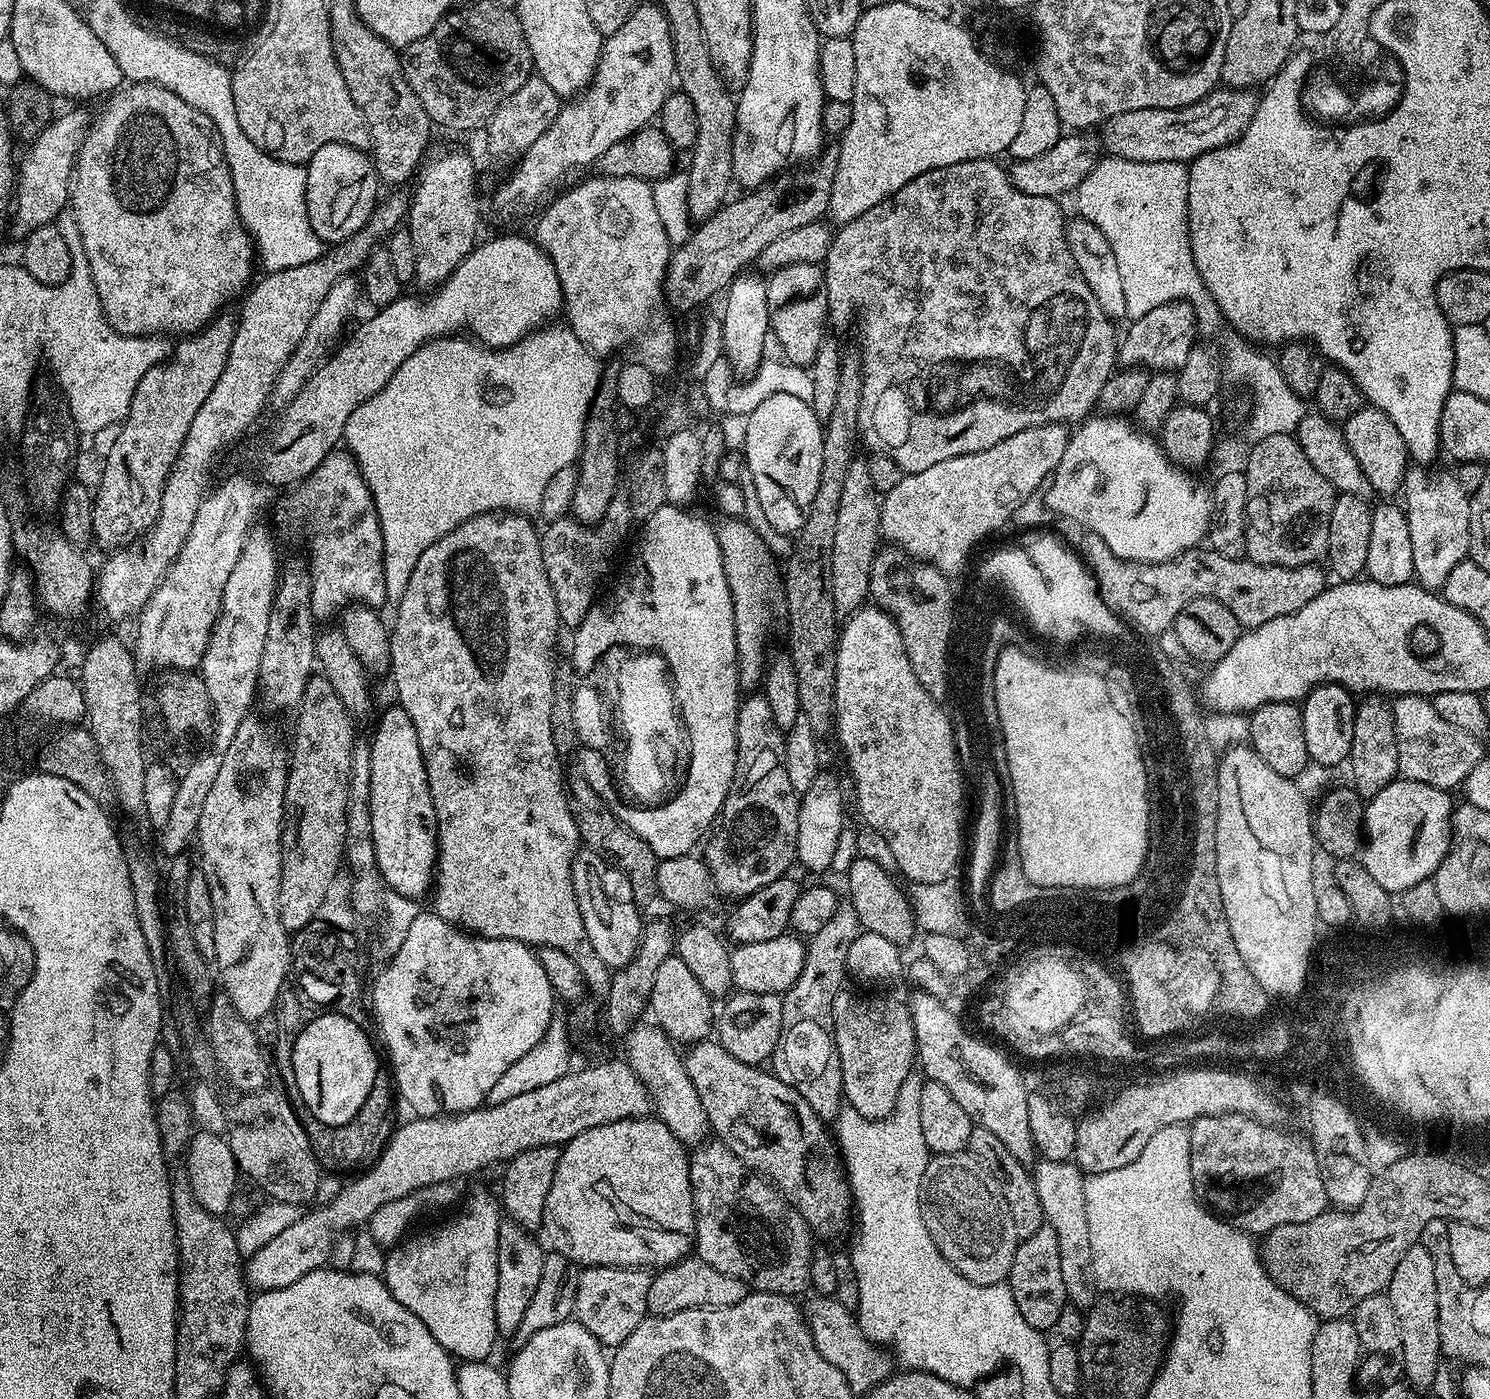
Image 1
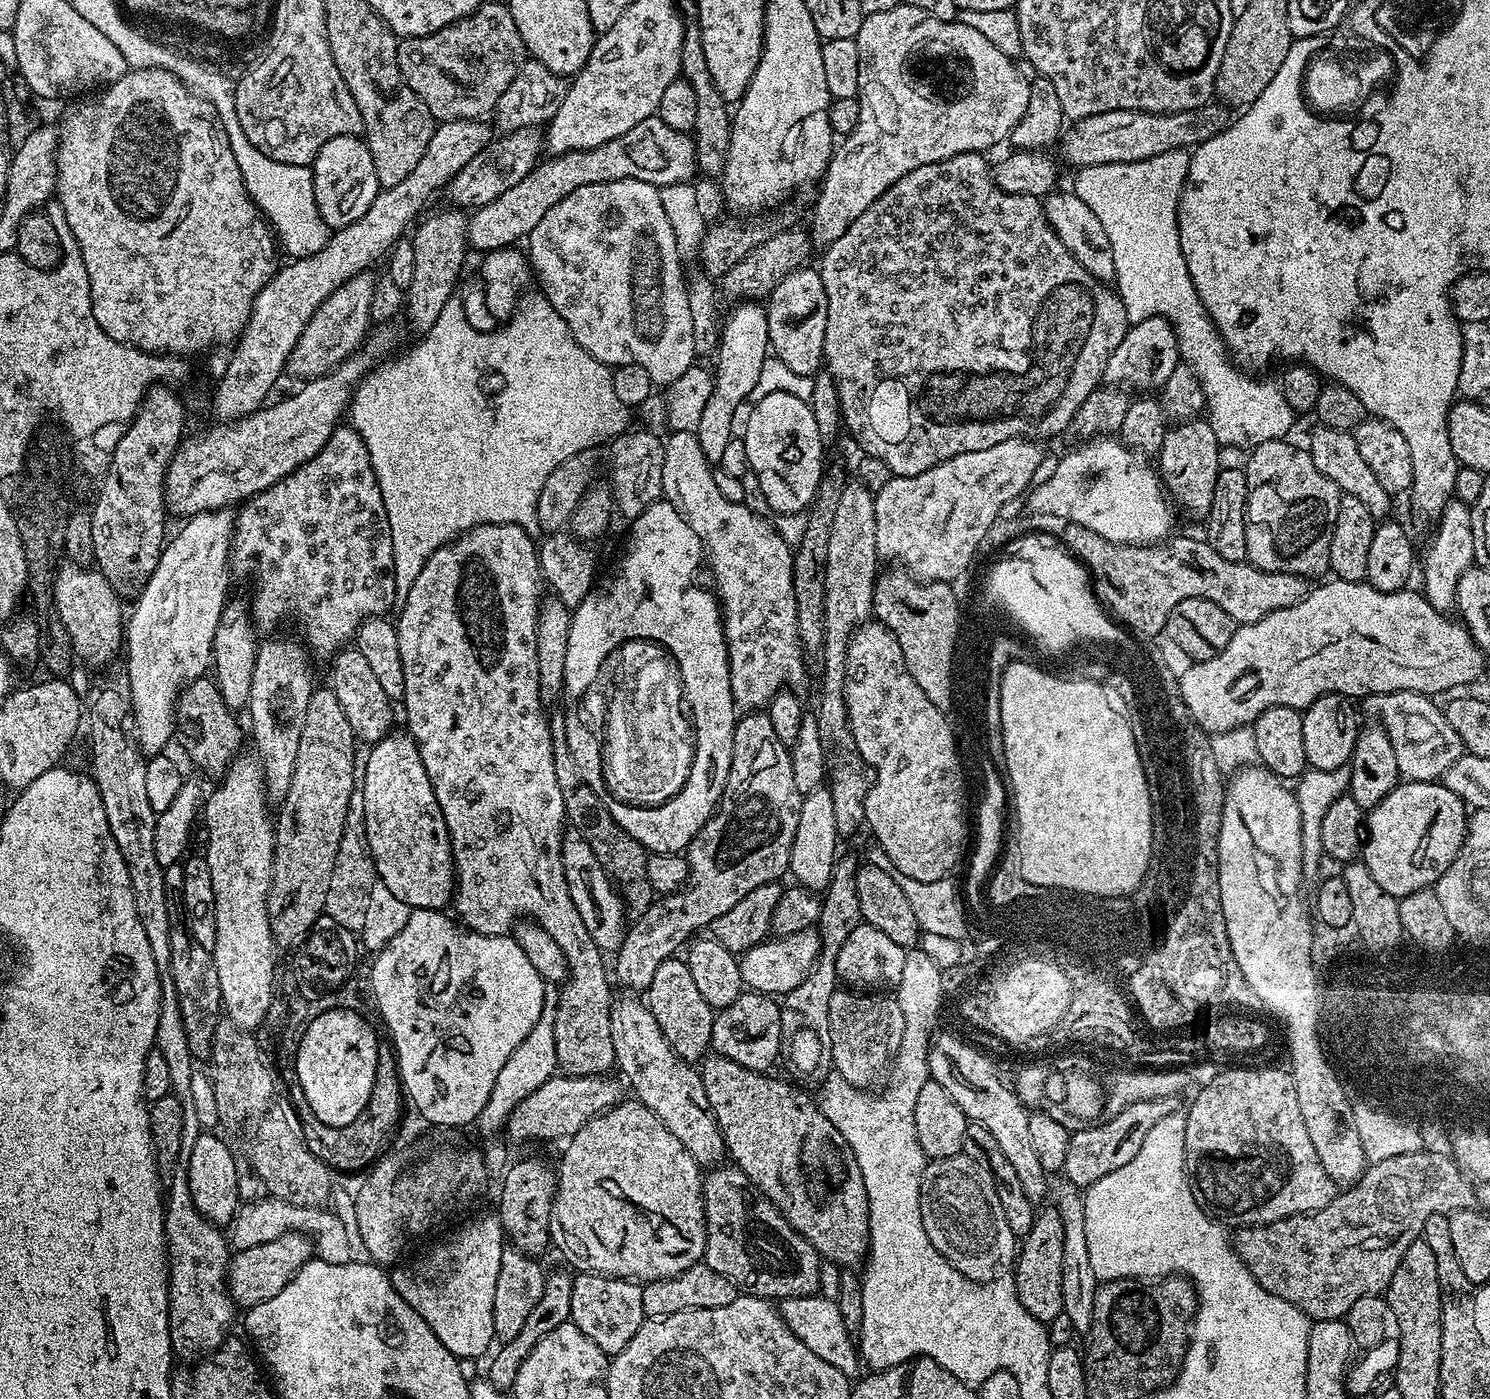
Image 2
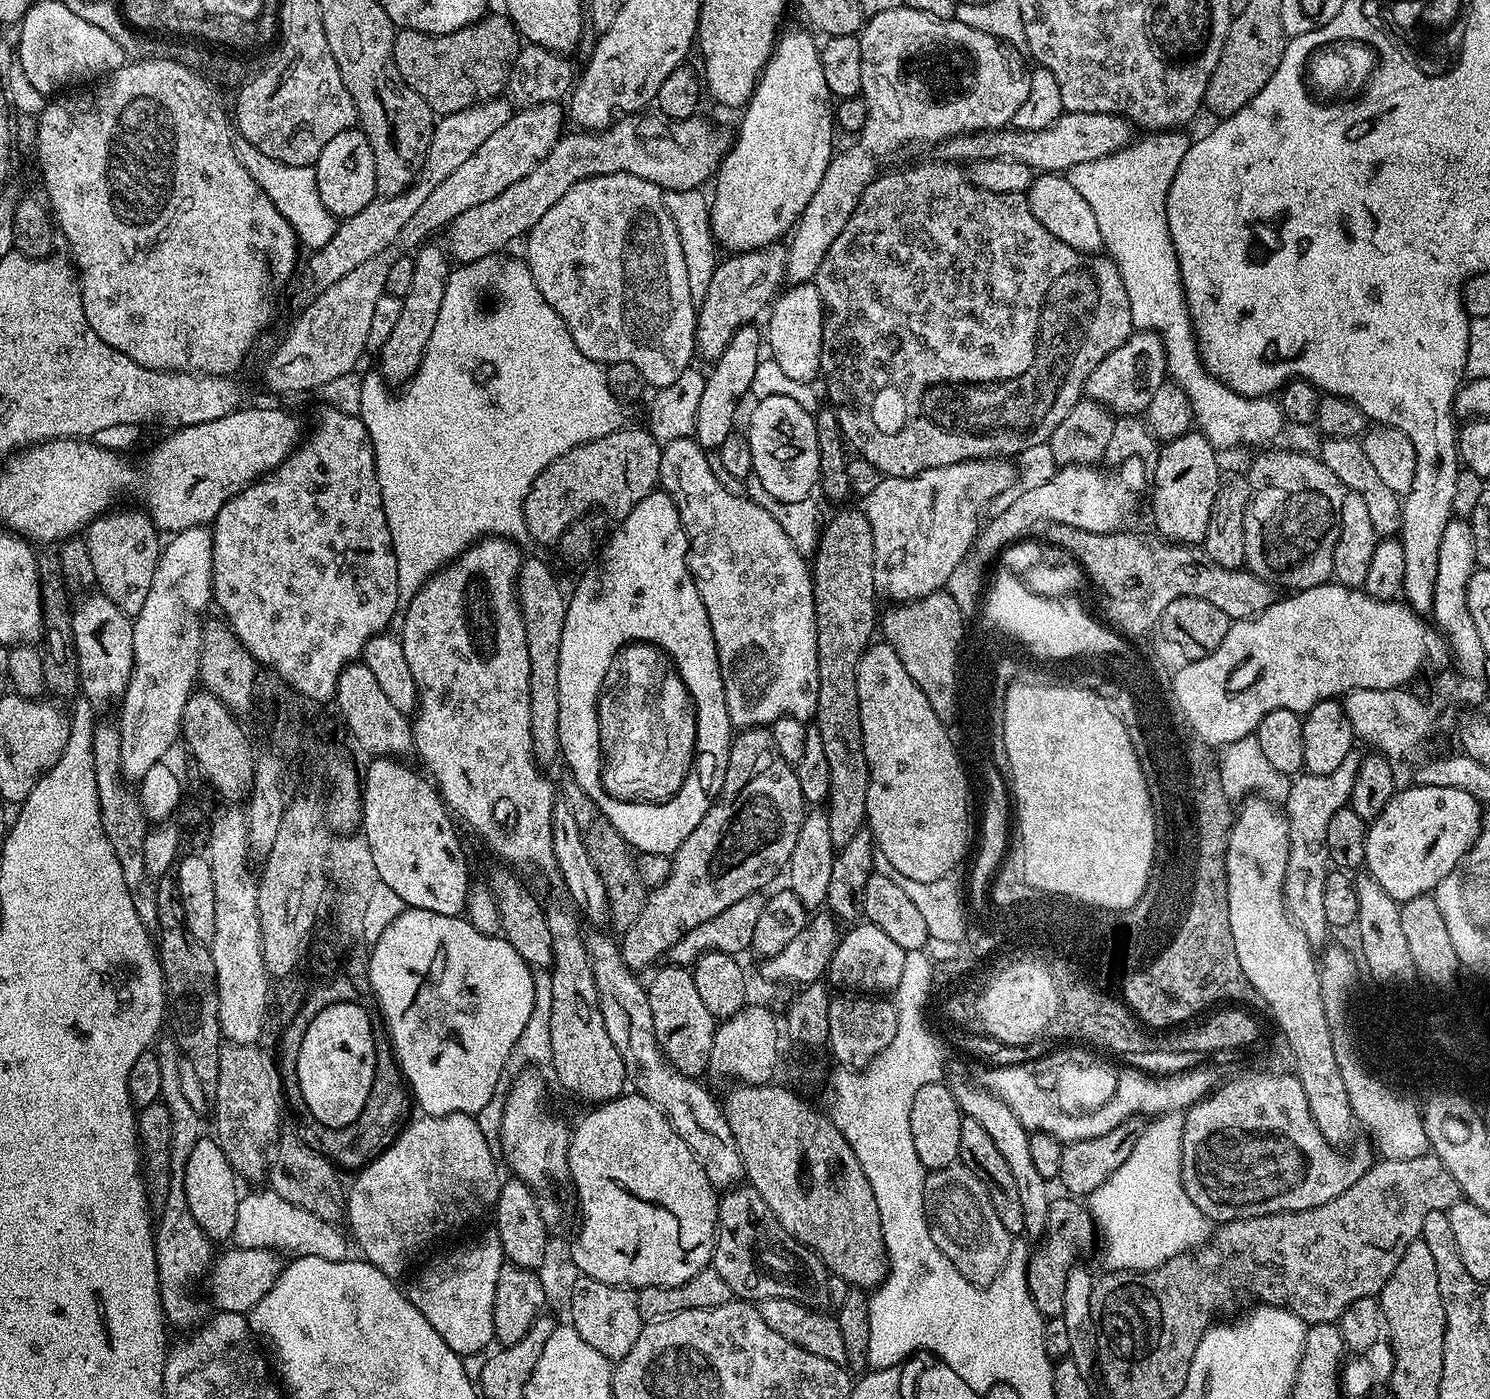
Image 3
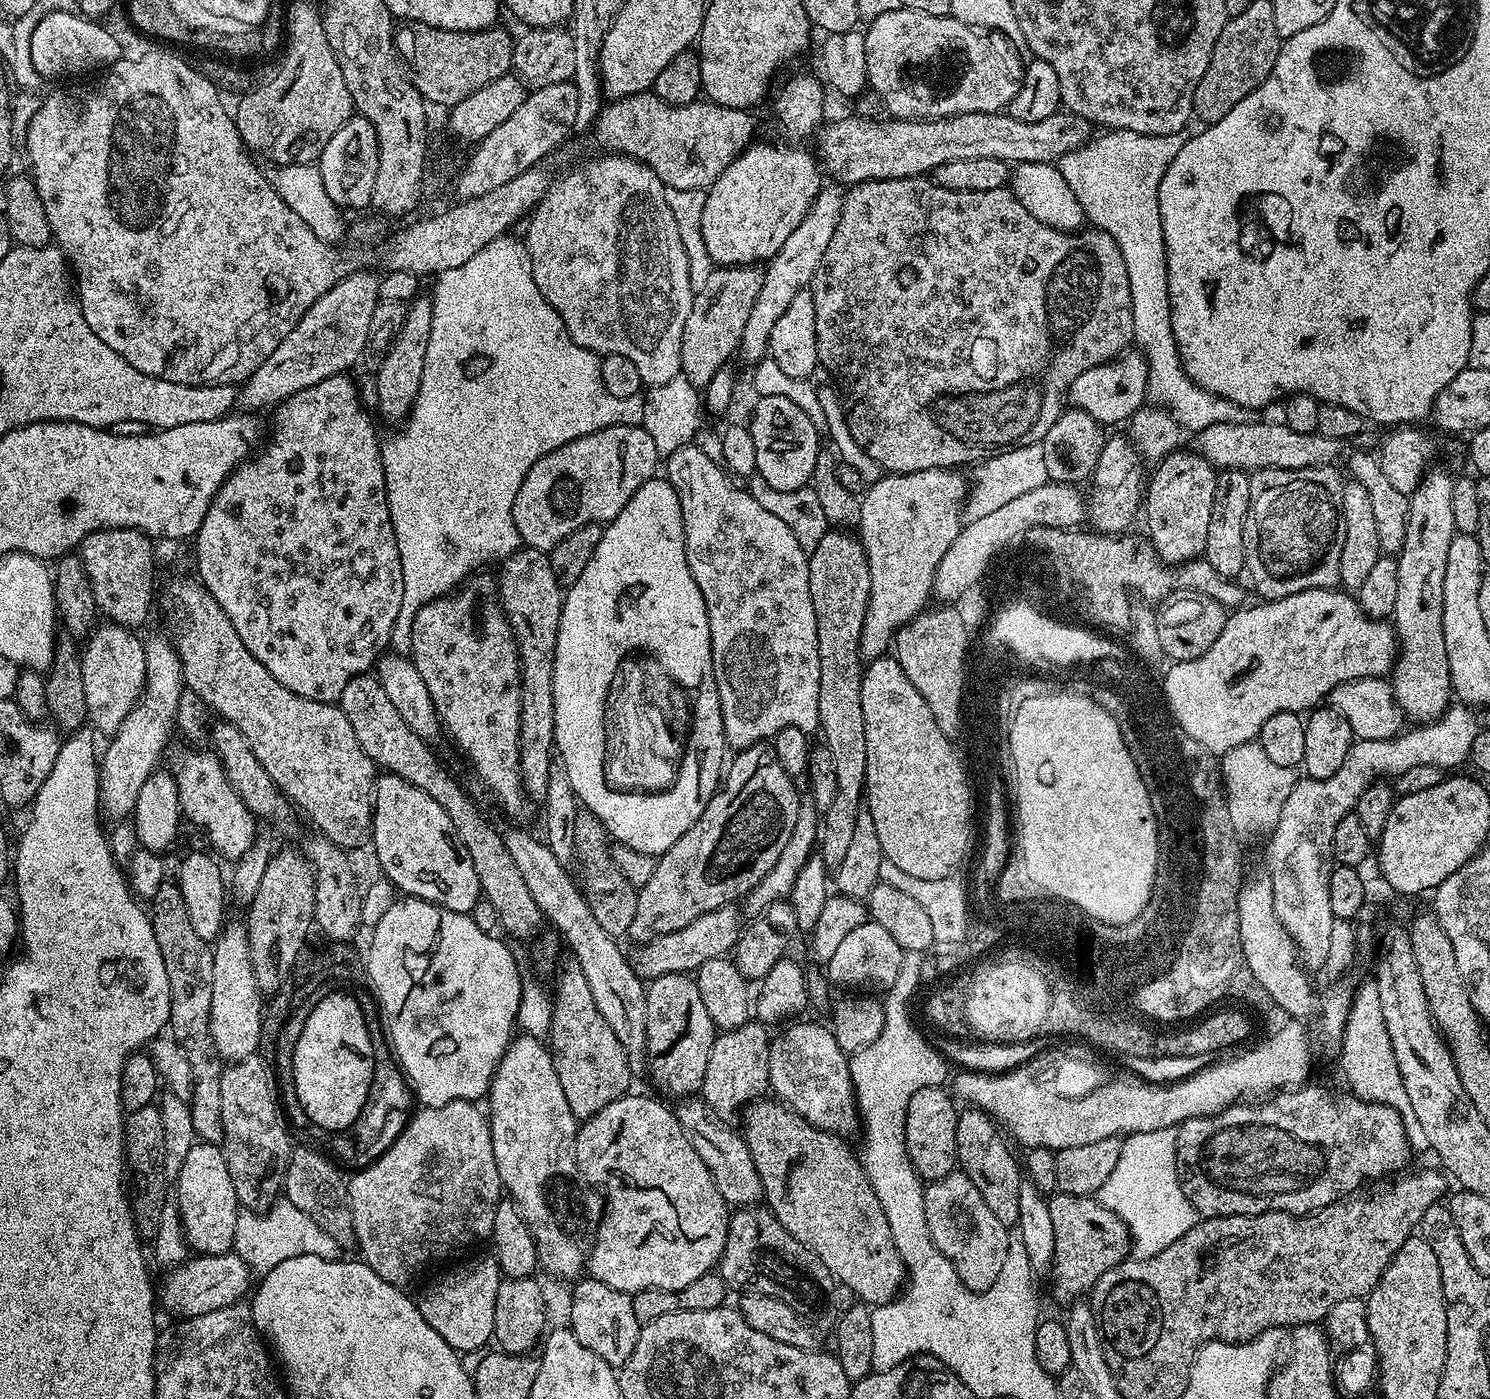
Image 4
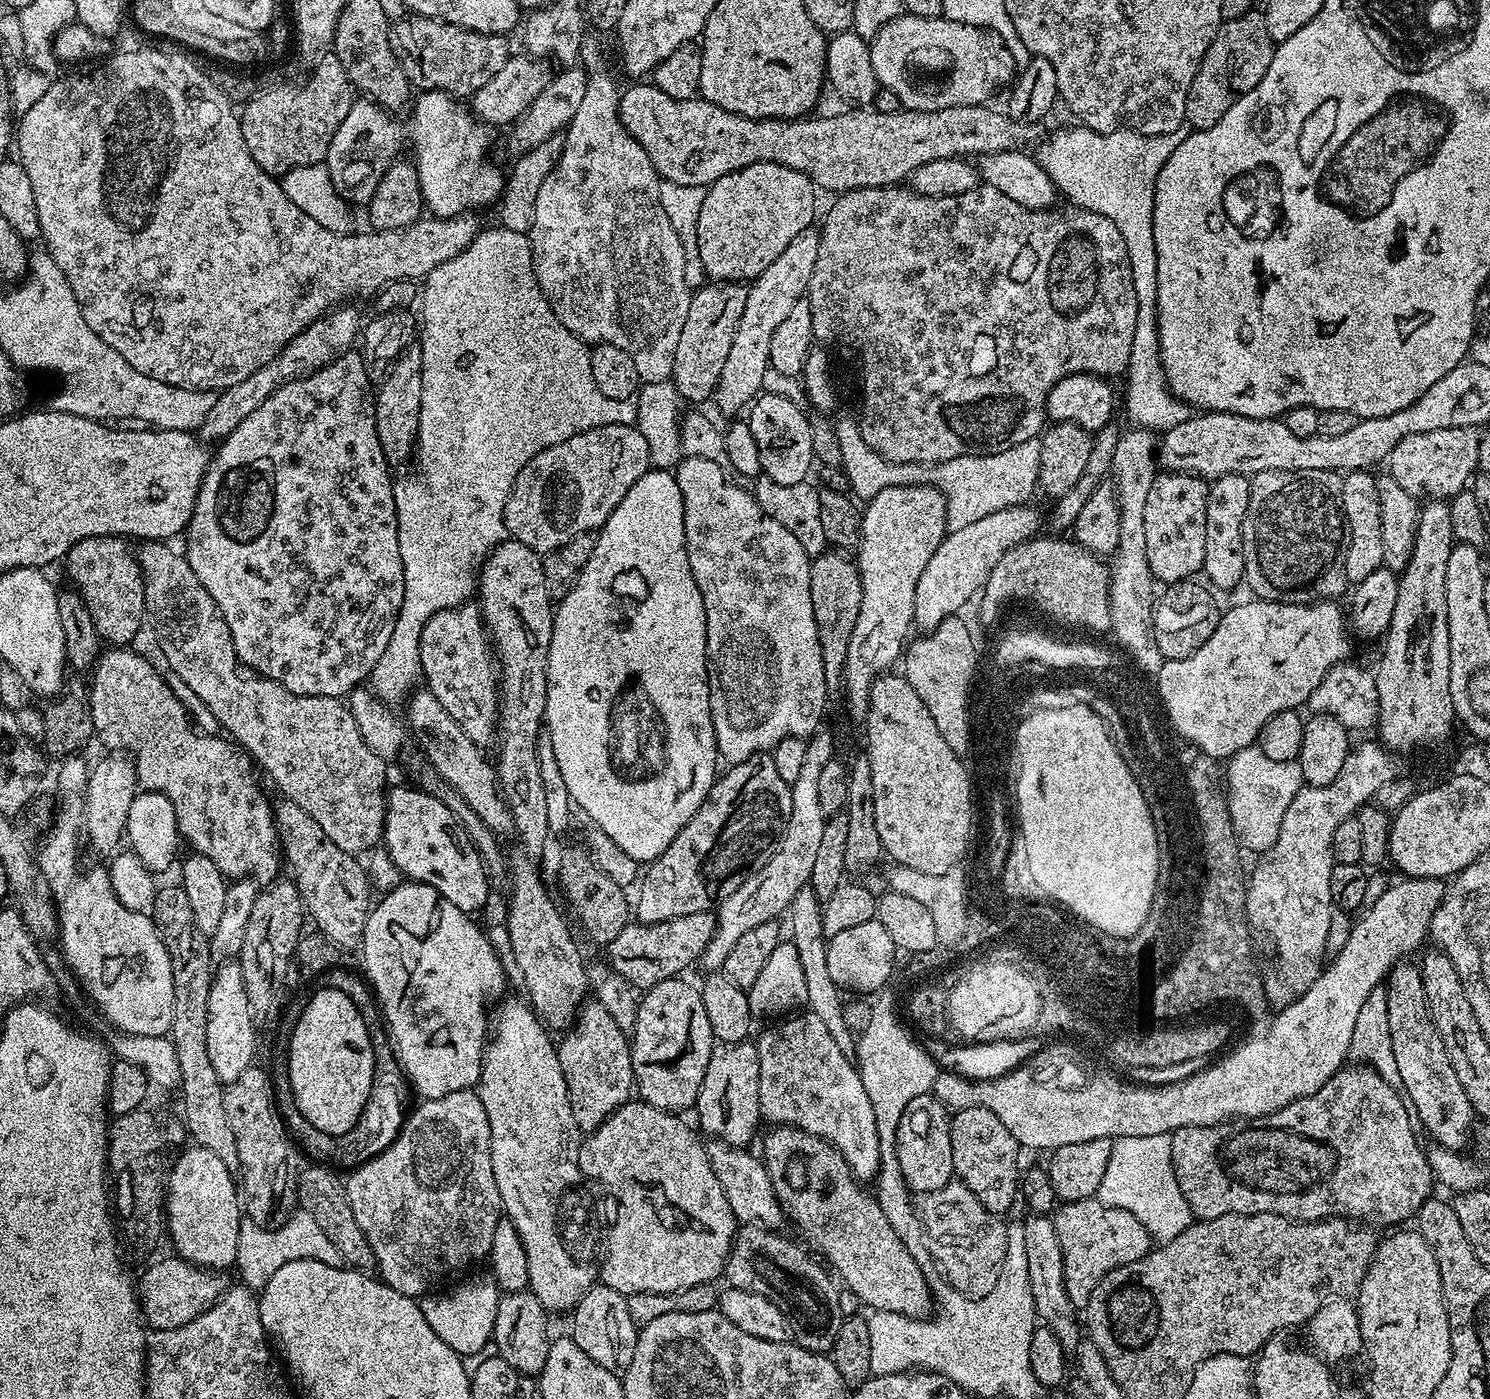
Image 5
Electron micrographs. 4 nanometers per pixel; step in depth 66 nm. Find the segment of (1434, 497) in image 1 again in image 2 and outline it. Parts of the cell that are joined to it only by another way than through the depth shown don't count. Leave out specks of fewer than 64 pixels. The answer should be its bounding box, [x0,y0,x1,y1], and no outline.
[1422,499,1474,614]

